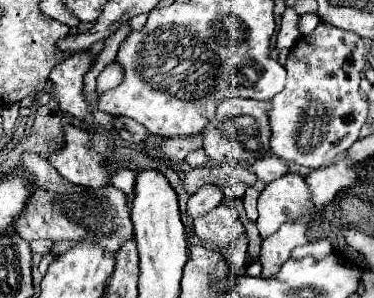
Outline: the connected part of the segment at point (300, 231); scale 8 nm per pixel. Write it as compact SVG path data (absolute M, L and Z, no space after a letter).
M297 221L295 225L283 225L273 237L263 241L261 255L259 255L259 263L263 269L259 277L263 279L273 277L281 269L281 265L289 259L291 249L305 243L309 243L305 221Z

